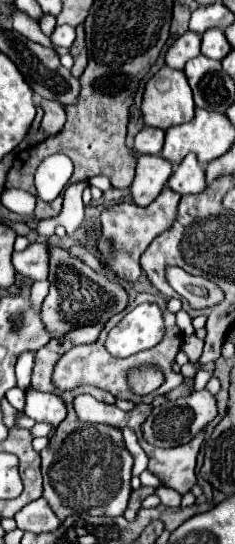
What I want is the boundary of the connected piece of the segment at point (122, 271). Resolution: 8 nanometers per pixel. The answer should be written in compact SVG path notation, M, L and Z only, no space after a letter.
M164 189L160 197L150 203L148 207L138 207L134 203L118 203L102 211L102 235L98 239L98 249L102 255L102 265L108 267L108 273L114 273L116 277L124 279L126 283L136 283L142 275L140 257L144 249L152 243L154 237L170 229L170 225L176 219L176 207L178 207L180 195L172 189Z

